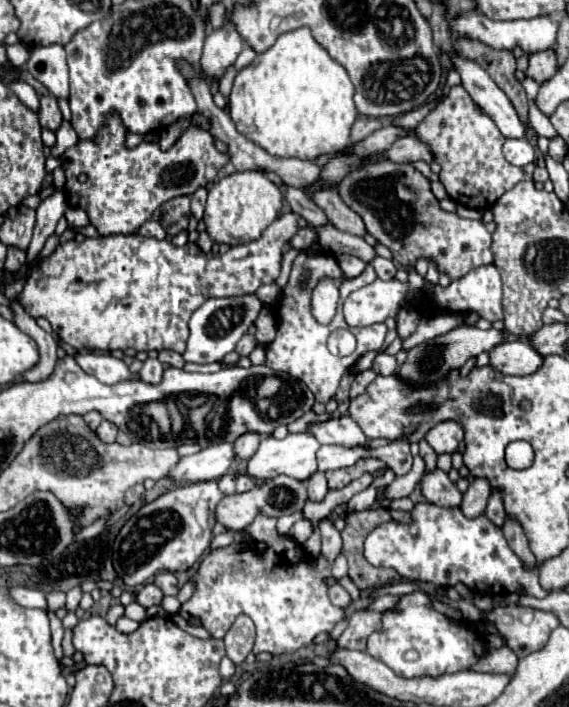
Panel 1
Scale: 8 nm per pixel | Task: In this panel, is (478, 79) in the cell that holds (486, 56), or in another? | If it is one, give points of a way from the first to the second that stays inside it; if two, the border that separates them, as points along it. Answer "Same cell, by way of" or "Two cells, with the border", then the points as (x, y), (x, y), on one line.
Two cells, with the border (459, 54), (467, 58), (467, 60), (476, 62), (483, 70), (487, 71), (487, 74), (495, 81), (495, 84), (507, 94), (520, 119), (527, 124)

